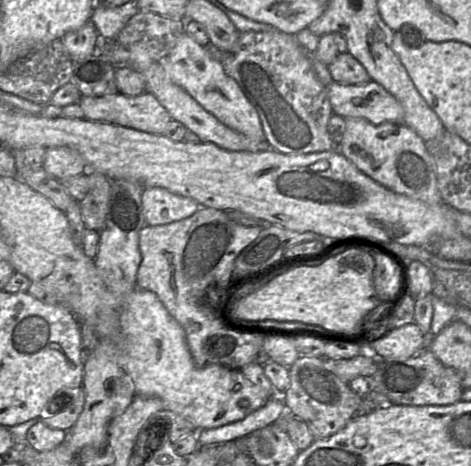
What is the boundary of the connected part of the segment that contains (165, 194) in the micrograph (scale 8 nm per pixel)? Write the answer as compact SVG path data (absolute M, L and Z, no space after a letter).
M158 187L143 188L141 201L145 222L149 226L167 225L186 219L201 207L191 198Z

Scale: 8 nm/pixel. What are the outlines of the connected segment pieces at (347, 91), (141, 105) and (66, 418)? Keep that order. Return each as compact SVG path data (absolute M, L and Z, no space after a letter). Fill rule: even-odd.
M333 81L326 89L333 114L365 119L374 125L403 122L402 106L377 82L347 85Z
M147 91L134 97L126 96L120 92L100 97L82 96L78 104L87 120L116 124L151 134L163 134L172 120L170 114L156 97Z
M82 386L65 390L51 401L52 405L47 405L40 421L51 428L68 431L76 423L83 410L84 402L85 393ZM47 411L55 413L47 415Z

